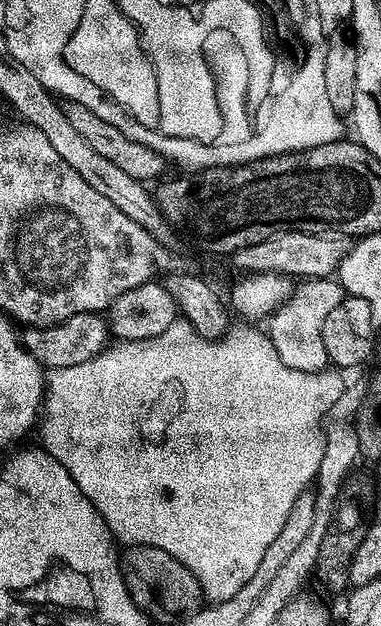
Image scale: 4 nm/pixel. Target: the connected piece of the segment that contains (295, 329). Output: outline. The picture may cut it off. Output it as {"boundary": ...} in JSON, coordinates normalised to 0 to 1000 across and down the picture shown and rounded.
{"boundary":[[[871,442],[806,444],[772,462],[724,502],[703,510],[703,537],[753,588],[827,597],[866,583],[858,556],[848,556],[848,511],[869,500],[869,492],[879,492],[879,486],[900,481],[908,473],[903,458]]]}

